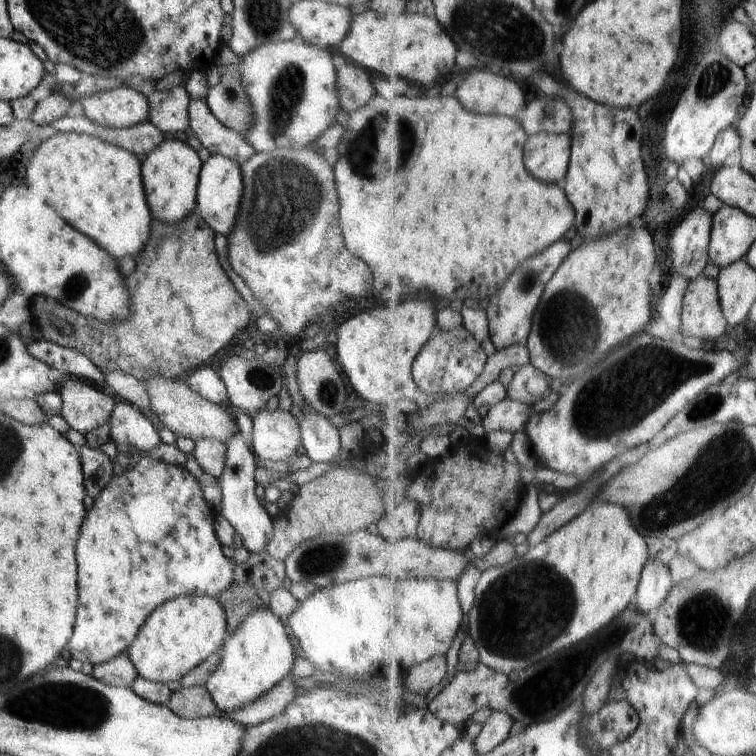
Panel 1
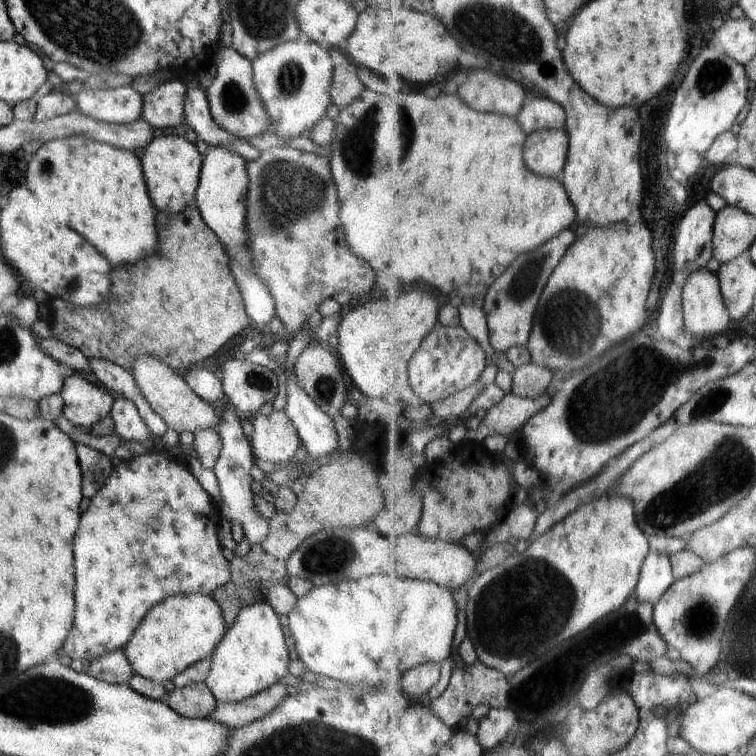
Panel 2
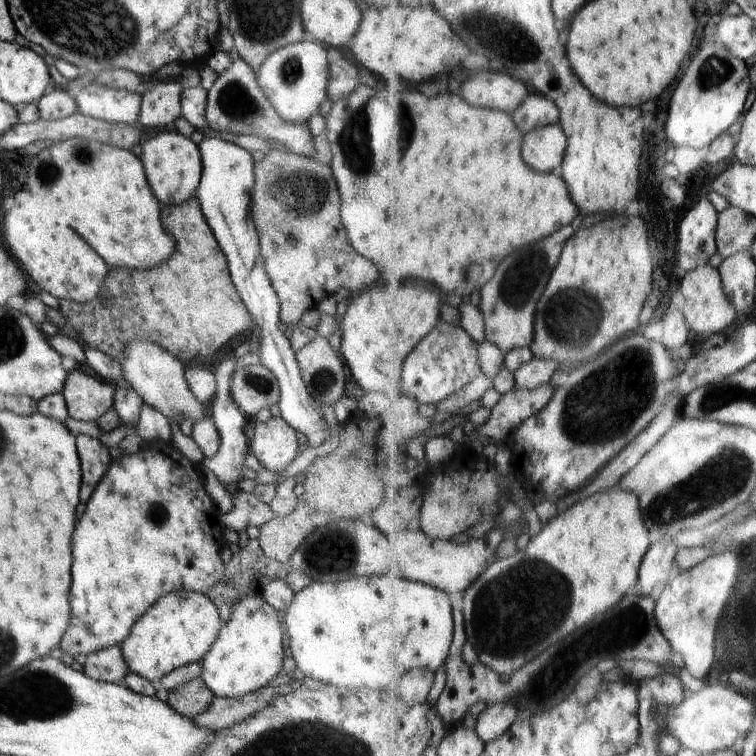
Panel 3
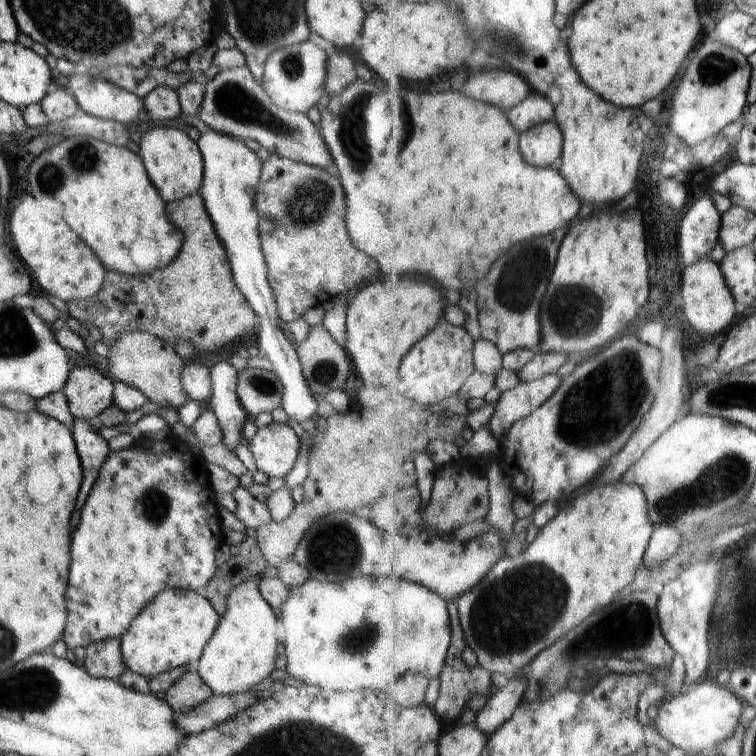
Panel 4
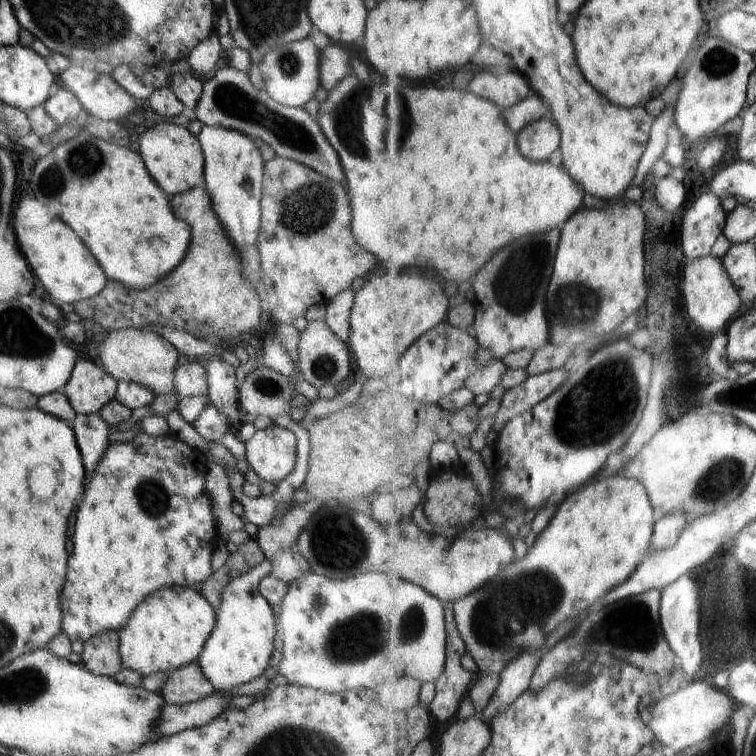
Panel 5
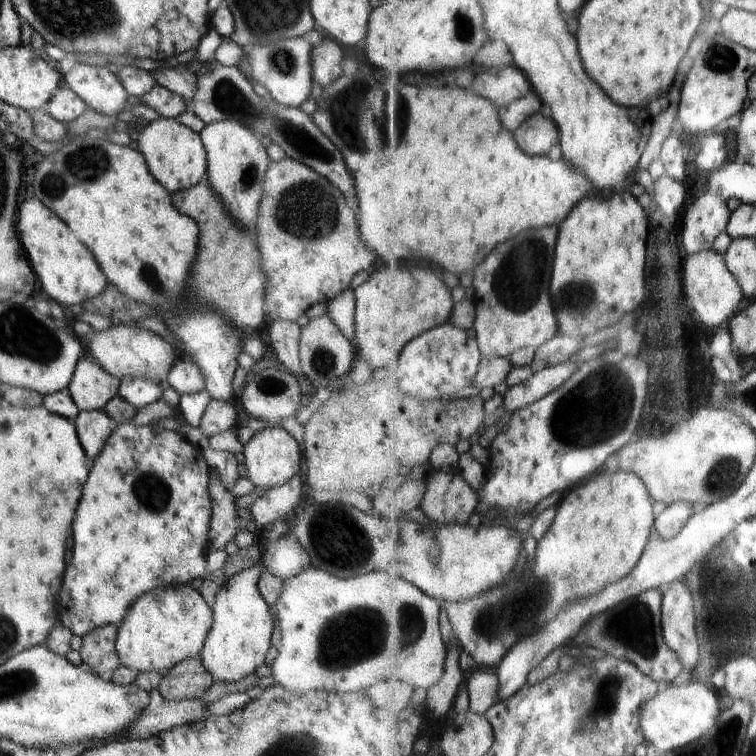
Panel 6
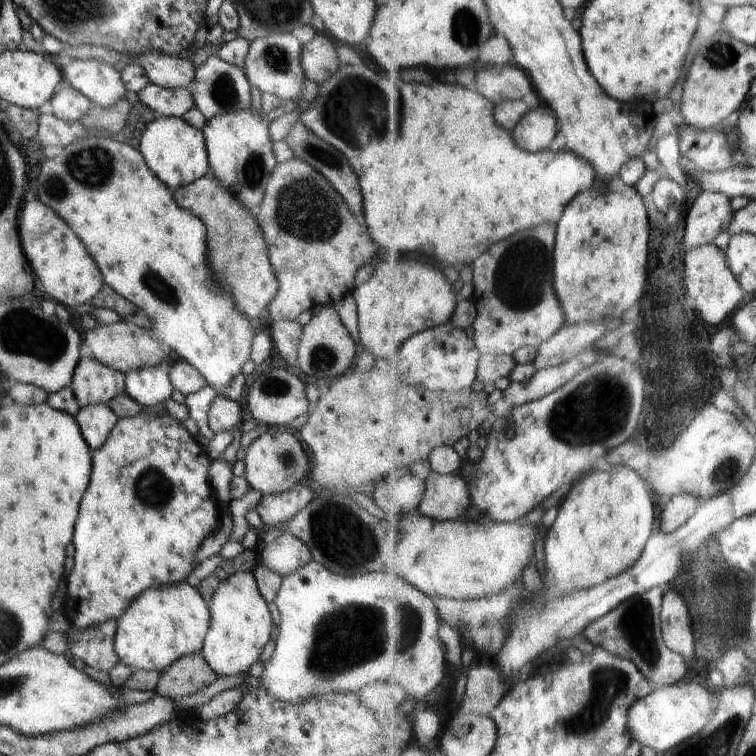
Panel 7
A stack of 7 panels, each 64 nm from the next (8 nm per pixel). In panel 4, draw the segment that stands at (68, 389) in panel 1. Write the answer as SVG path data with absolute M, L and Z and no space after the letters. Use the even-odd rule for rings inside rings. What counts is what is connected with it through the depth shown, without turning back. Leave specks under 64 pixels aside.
M80 360L69 372L63 389L75 419L94 420L113 404L114 380L94 364Z

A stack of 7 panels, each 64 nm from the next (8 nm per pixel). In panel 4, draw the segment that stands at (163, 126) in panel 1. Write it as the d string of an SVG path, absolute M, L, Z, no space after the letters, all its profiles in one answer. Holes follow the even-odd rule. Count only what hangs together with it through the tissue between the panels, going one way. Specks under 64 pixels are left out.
M168 86L152 90L142 102L149 114L149 118L156 121L156 123L174 120L183 114L177 93Z

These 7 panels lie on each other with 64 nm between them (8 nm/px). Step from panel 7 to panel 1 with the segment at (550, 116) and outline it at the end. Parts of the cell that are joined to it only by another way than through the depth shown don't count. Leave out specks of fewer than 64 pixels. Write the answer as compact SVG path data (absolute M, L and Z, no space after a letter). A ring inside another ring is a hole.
M540 133L530 135L526 145L526 164L530 172L548 182L564 186L572 164L573 135Z

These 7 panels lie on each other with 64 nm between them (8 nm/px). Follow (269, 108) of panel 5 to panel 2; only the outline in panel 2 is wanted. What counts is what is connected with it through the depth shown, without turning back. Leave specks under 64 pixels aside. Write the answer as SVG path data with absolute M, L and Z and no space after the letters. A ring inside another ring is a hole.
M232 47L217 49L217 76L207 89L207 101L214 122L222 126L222 130L228 130L232 136L238 138L251 138L260 136L262 132L268 132L272 122L262 104L262 98L254 90L252 82L252 67L250 61L240 56Z

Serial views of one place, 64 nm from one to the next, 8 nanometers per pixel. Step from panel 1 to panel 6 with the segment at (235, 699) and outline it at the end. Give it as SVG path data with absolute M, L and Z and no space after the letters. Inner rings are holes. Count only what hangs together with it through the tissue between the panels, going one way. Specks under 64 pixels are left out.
M264 562L234 574L216 592L212 606L213 623L199 658L215 682L238 682L262 666L273 638L274 622L270 606L262 598L257 584L264 572Z

